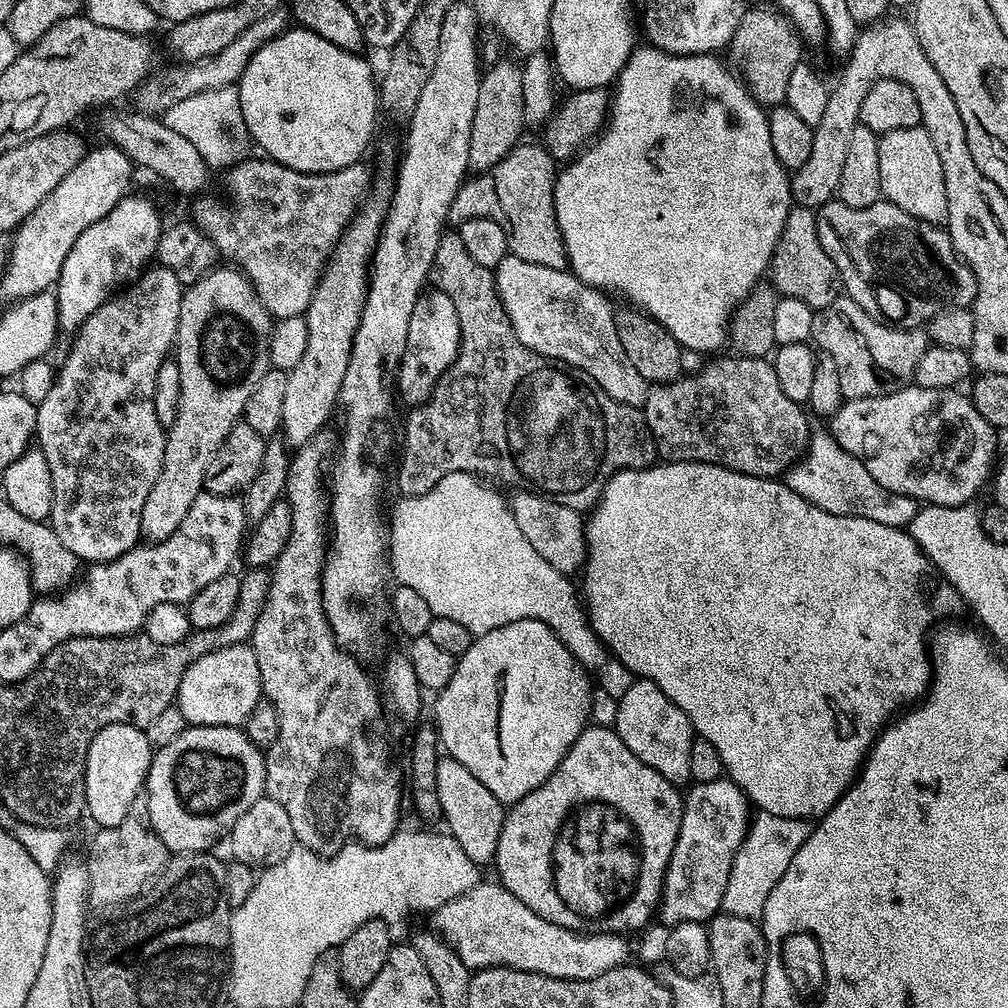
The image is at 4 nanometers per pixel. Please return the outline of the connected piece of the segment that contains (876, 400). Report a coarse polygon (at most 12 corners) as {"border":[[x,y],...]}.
{"border":[[955,388],[845,400],[842,450],[921,505],[970,504],[998,429]]}

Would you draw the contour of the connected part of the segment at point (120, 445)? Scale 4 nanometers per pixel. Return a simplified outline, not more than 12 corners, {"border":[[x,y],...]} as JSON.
{"border":[[152,266],[75,333],[35,439],[58,542],[141,543],[185,285]]}

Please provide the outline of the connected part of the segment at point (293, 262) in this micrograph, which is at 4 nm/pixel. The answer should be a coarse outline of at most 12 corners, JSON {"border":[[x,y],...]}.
{"border":[[245,158],[190,220],[273,318],[304,316],[364,162]]}

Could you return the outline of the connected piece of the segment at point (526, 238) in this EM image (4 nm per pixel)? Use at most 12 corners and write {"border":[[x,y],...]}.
{"border":[[521,142],[465,179],[448,224],[495,219],[522,262],[567,269],[557,161]]}

